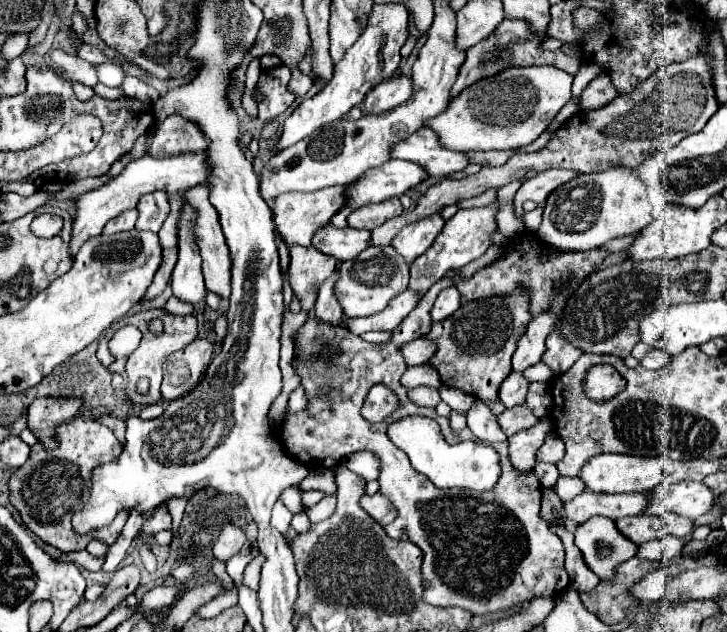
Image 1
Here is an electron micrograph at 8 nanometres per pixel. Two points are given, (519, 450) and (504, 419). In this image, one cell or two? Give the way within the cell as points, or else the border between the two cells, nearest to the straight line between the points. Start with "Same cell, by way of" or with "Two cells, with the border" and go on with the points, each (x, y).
Two cells, with the border (509, 438), (512, 435), (519, 433), (520, 431), (525, 431), (530, 427), (534, 427), (534, 425), (538, 423), (539, 420)

